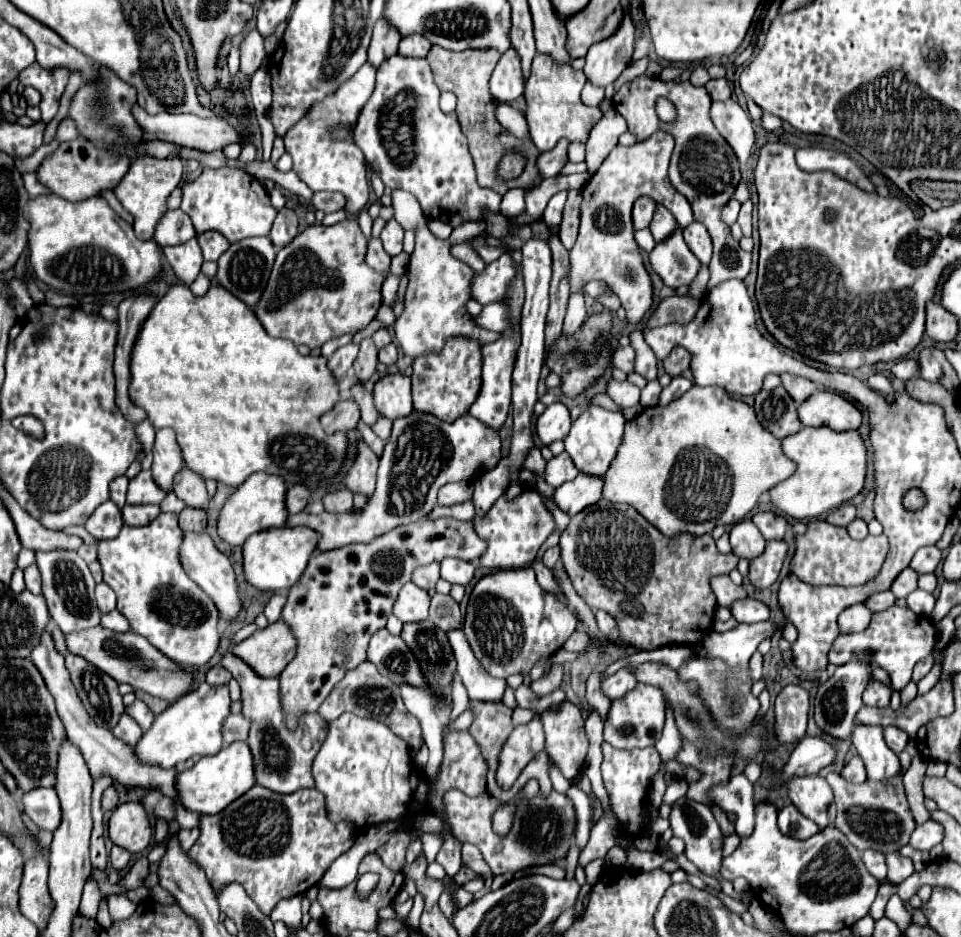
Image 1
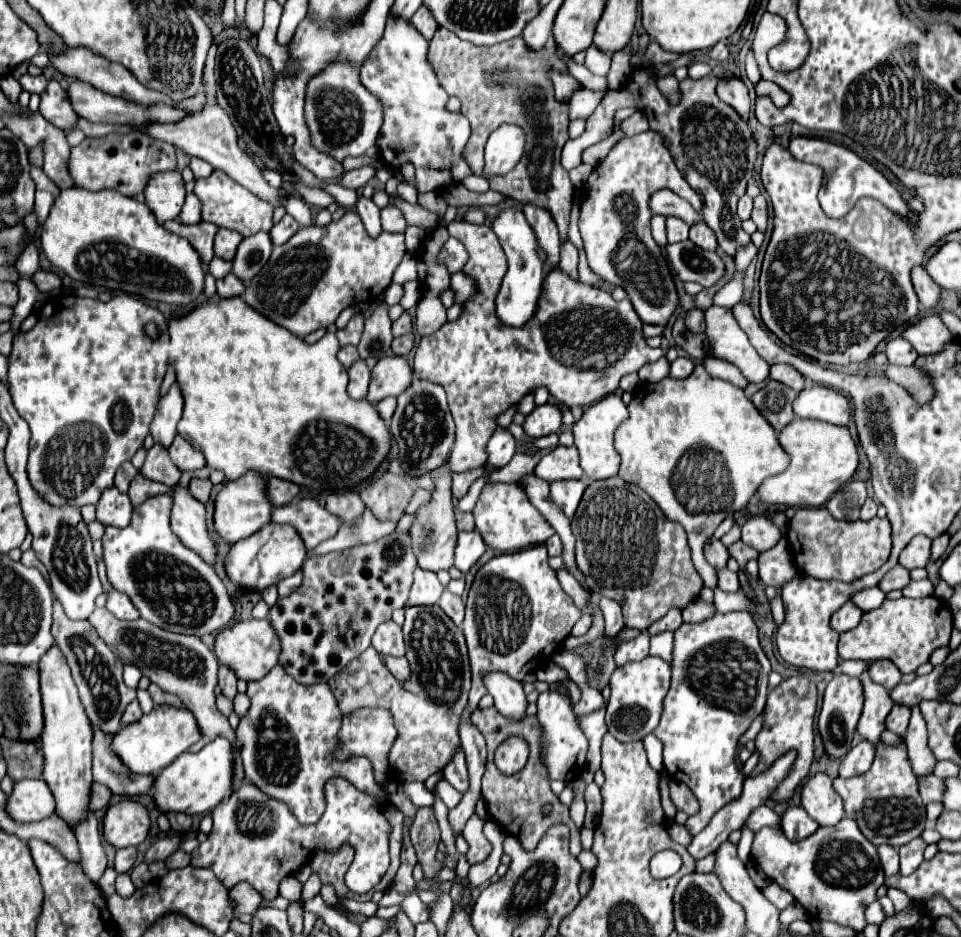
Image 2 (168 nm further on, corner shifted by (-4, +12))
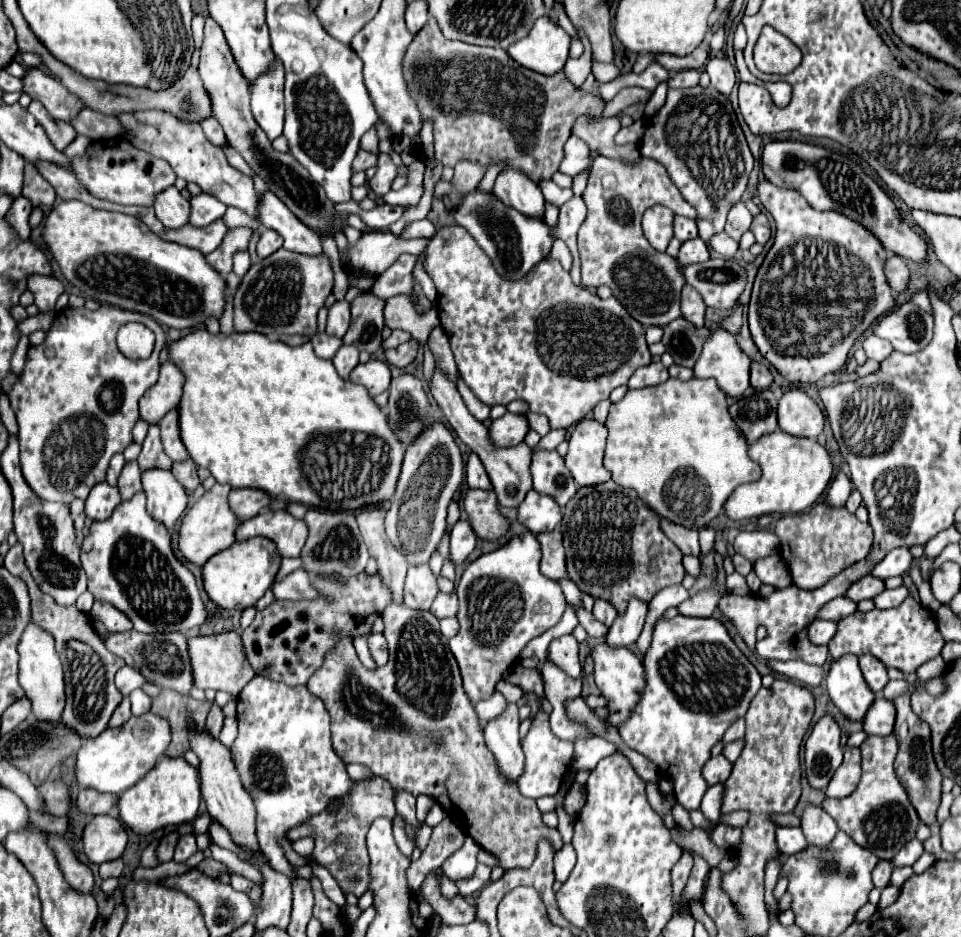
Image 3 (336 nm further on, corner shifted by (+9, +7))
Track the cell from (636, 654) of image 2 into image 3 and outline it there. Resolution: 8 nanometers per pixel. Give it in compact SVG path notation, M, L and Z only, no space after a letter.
M632 598L626 614L618 616L614 620L614 624L610 626L610 632L606 636L606 644L610 648L630 648L642 632L646 612L648 612L648 606L644 602Z

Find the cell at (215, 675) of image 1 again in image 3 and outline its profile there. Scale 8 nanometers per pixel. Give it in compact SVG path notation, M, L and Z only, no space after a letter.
M214 702L212 708L210 708L210 712L208 712L208 720L206 720L206 726L208 726L208 730L210 730L212 736L218 736L220 728L222 728L222 720L224 720L222 708Z

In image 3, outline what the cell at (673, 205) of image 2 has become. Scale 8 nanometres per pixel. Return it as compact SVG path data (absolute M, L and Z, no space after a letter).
M674 216L672 228L674 228L674 236L676 236L680 242L684 242L684 240L690 240L690 238L696 238L696 236L698 236L698 228L696 228L696 222L694 222L692 218Z

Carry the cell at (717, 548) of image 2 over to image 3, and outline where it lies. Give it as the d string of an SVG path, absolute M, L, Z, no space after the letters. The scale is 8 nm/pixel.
M662 520L662 530L664 534L680 548L682 554L692 554L700 556L700 546L698 546L698 530L688 530L682 526L676 526L668 520Z

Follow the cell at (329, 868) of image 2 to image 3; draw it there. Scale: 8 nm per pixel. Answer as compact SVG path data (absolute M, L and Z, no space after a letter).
M374 776L370 782L358 782L352 788L352 792L342 798L342 806L338 812L326 812L326 810L320 812L308 822L292 828L288 832L288 838L290 840L298 840L304 836L314 838L316 846L310 860L314 864L324 866L336 878L344 894L353 893L359 898L367 891L370 882L370 856L366 848L366 832L370 824L380 816L388 816L390 820L394 820L396 808L392 800L394 800L394 790L390 788L390 784L384 778Z

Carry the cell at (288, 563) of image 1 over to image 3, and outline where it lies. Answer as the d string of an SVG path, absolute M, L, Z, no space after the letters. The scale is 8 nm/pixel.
M244 540L234 542L232 548L218 552L212 556L204 566L204 588L212 602L216 602L220 608L248 608L254 606L258 598L264 596L264 592L274 584L276 574L280 570L280 556L276 556L276 544L272 540Z

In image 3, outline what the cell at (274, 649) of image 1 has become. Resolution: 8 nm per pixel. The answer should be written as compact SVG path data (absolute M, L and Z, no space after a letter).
M224 632L224 634L190 638L188 652L190 652L190 660L192 660L194 684L196 684L196 688L202 688L202 690L212 688L212 690L224 690L224 692L238 696L242 692L242 688L256 674L244 656L244 644L242 644L238 632Z

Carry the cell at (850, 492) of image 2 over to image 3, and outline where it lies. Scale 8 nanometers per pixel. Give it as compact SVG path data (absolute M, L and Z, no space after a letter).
M838 472L838 476L834 478L834 482L828 488L828 496L826 496L826 504L830 508L842 508L850 496L852 490L852 482L844 472Z

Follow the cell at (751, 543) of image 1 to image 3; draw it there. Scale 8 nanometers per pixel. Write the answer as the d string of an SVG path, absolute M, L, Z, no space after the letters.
M768 530L740 532L734 540L734 552L742 554L752 562L764 556L770 556L776 550L778 550L778 538L774 532L768 532Z

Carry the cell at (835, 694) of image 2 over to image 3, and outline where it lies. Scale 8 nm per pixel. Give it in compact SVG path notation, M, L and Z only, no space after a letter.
M822 716L812 728L806 750L806 774L812 788L826 788L836 768L842 764L842 746L840 746L840 728L834 716Z

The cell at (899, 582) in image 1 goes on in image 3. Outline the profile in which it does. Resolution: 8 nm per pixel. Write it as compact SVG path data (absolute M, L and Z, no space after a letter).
M864 576L864 578L860 578L856 584L852 584L852 586L848 588L846 596L852 598L854 602L860 602L860 600L864 600L864 598L874 598L874 596L880 594L884 588L886 588L886 586L884 586L884 582L882 582L880 578L876 578L876 576Z

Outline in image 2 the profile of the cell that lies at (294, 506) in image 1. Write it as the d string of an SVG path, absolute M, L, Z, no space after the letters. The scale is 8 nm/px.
M269 479L267 481L267 495L269 495L269 501L273 507L281 507L281 505L287 505L291 503L299 493L299 487L295 483L287 483L285 479Z

